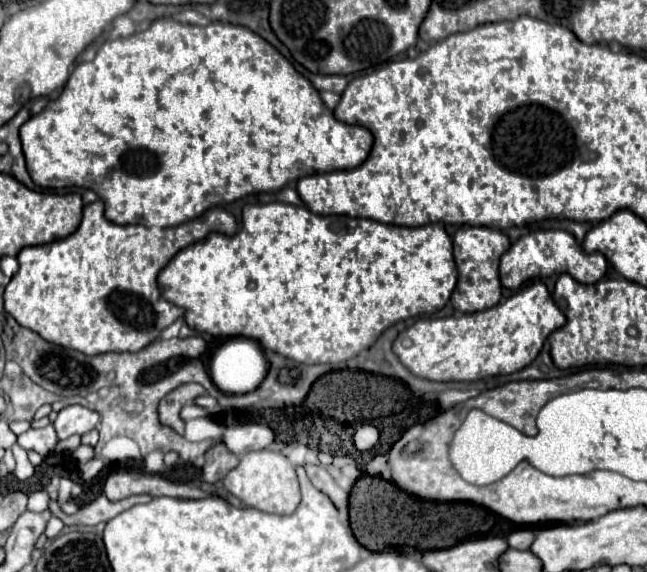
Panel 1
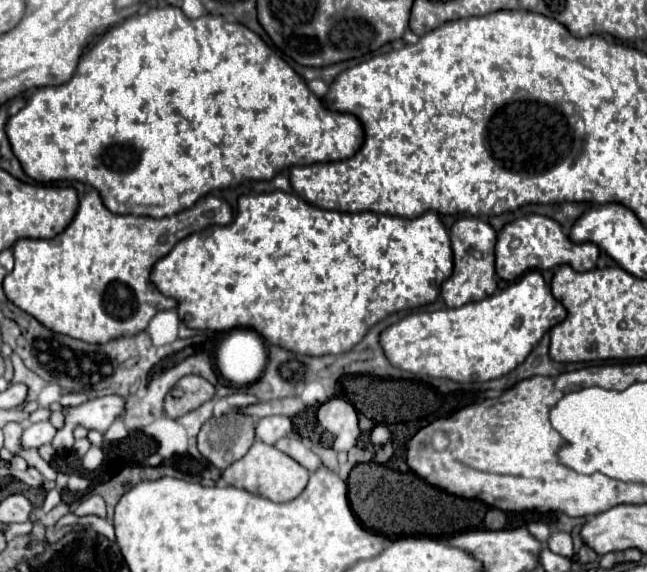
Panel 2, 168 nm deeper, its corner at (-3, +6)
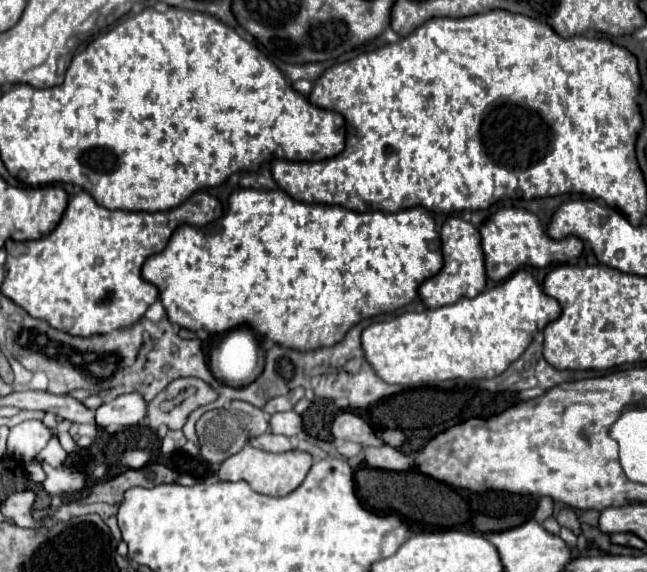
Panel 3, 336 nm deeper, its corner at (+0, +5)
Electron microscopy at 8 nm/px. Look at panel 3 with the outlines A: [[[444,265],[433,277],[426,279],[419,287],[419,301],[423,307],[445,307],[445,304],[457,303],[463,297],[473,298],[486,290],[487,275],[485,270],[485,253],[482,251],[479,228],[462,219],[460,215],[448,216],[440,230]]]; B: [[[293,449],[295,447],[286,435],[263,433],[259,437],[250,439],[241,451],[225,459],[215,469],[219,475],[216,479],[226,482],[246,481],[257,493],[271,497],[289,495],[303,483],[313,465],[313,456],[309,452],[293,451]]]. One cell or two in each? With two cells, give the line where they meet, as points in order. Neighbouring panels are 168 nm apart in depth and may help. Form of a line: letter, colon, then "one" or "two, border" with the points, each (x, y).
A: one
B: two, border (247, 444), (270, 452), (292, 451)

